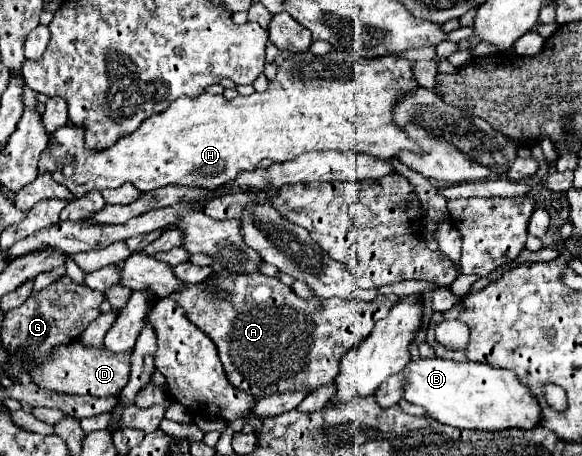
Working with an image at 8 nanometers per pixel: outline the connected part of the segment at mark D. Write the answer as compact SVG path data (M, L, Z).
M81 341L61 345L55 353L41 363L41 369L35 369L33 381L49 391L69 393L69 395L95 395L95 397L113 397L129 381L129 353L111 353L107 349L89 349Z

